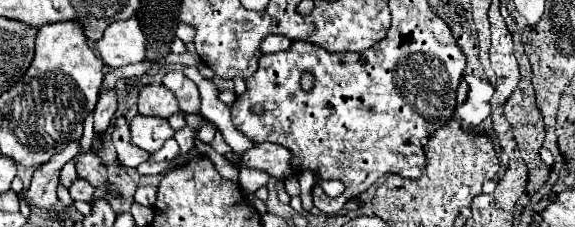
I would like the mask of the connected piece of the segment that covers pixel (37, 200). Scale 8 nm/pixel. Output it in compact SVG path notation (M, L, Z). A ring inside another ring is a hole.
M70 143L66 149L62 149L58 155L54 155L54 159L50 159L40 169L36 169L30 189L18 193L20 199L24 199L36 207L44 207L44 209L52 207L58 199L56 187L58 187L60 169L76 155L76 149L78 149L78 143Z

